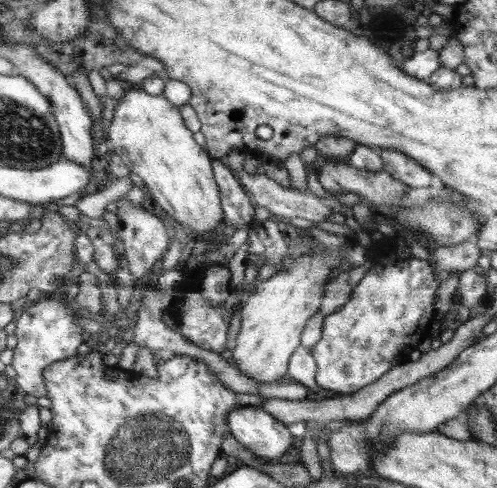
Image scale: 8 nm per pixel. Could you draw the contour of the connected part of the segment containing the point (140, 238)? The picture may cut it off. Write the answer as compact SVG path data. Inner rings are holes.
M126 197L120 198L112 205L120 220L120 235L125 248L125 258L128 261L128 270L136 278L146 278L152 274L155 263L168 251L169 239L163 221L154 214L146 211L139 204L132 204Z

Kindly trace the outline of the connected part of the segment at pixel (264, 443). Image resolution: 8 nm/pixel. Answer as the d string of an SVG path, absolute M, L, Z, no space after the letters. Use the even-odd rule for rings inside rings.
M239 404L228 411L227 427L240 444L264 458L279 460L292 446L294 438L286 424L256 404Z

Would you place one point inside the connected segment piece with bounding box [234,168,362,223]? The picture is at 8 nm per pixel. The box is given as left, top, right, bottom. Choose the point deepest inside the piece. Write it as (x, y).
(283, 202)

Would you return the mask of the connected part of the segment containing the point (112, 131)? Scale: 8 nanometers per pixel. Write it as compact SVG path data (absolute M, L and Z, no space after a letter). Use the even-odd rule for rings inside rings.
M127 87L123 89L123 92L126 92L126 99L115 106L111 125L109 126L108 140L111 140L112 144L116 147L115 153L120 156L122 162L128 166L132 173L138 174L138 176L142 178L147 190L152 193L154 200L158 203L158 205L160 205L160 208L162 208L162 210L176 222L176 224L181 224L188 232L194 232L194 234L198 236L200 242L212 242L212 240L208 239L211 238L212 234L214 234L215 238L218 238L216 234L220 233L224 224L224 210L222 209L222 205L220 205L220 202L222 202L220 199L220 189L218 189L218 185L216 184L213 175L213 158L205 151L204 147L201 147L198 143L196 143L194 137L192 137L193 133L186 127L186 125L184 125L184 115L181 112L181 108L170 104L164 95L149 95L142 88L129 89Z

